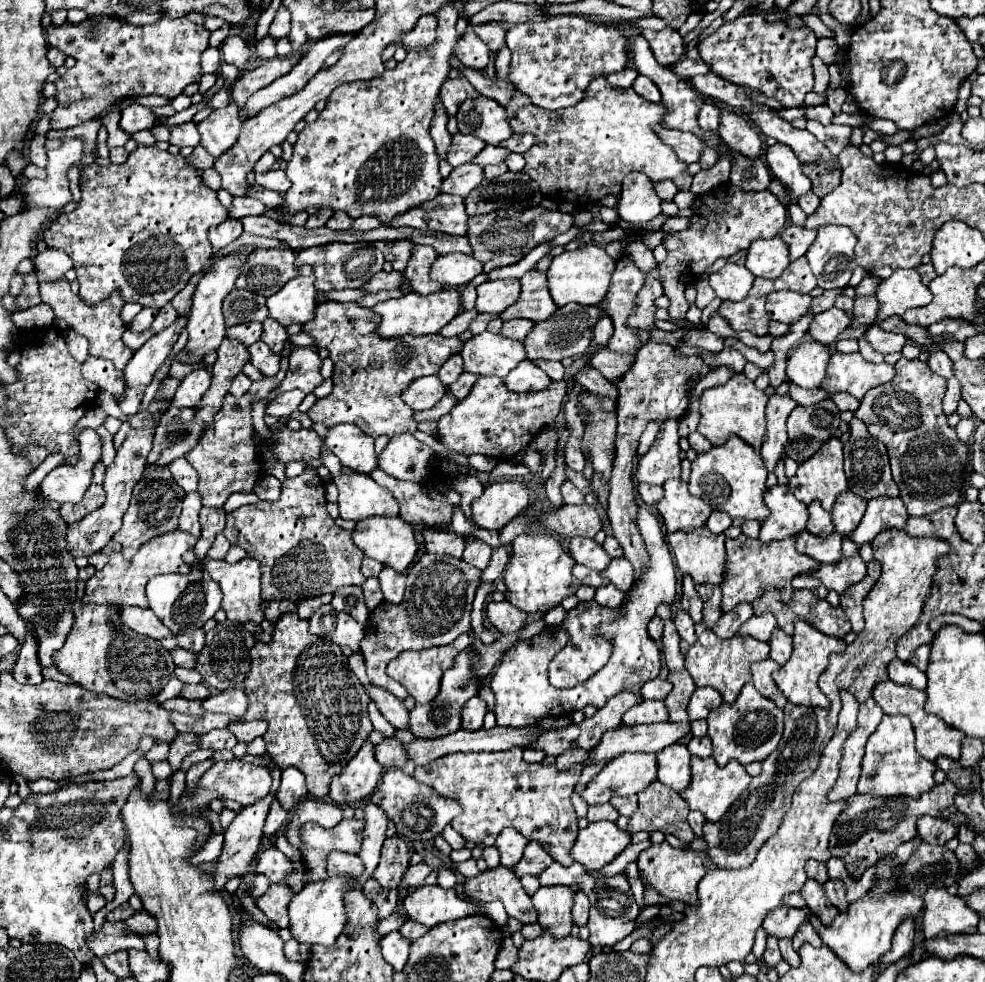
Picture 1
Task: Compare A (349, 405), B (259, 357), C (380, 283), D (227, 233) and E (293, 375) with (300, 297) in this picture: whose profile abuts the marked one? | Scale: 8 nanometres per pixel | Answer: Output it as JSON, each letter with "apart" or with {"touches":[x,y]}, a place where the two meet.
{"A":{"touches":[311,318]},"B":"apart","C":"apart","D":"apart","E":"apart"}

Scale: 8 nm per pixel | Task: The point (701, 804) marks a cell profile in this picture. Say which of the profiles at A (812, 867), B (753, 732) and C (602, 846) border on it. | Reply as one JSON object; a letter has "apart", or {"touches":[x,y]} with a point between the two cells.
{"A":"apart","B":{"touches":[726,763]},"C":"apart"}

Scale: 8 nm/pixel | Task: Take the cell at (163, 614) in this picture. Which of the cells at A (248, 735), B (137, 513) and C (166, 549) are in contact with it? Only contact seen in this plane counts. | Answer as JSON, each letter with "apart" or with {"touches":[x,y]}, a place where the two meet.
{"A":"apart","B":"apart","C":{"touches":[157,576]}}

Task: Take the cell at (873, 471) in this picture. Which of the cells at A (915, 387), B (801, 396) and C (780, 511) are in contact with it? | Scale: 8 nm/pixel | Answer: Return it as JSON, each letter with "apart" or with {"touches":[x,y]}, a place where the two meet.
{"A":{"touches":[886,452]},"B":"apart","C":"apart"}

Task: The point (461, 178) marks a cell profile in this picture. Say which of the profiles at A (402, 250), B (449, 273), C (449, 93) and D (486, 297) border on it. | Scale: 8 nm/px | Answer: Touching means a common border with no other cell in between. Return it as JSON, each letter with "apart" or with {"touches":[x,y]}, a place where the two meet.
{"A":"apart","B":"apart","C":"apart","D":"apart"}

